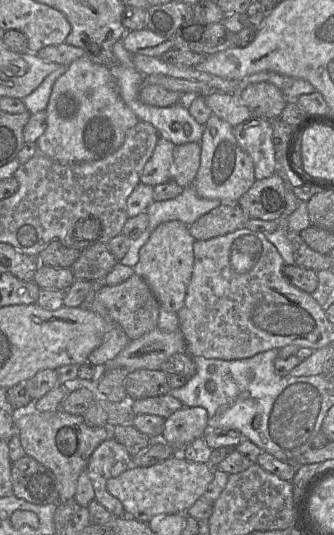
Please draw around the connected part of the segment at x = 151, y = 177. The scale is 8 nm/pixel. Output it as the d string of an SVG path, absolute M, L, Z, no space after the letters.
M159 139L151 158L141 172L140 183L154 187L171 179L170 167L175 147L171 141Z

